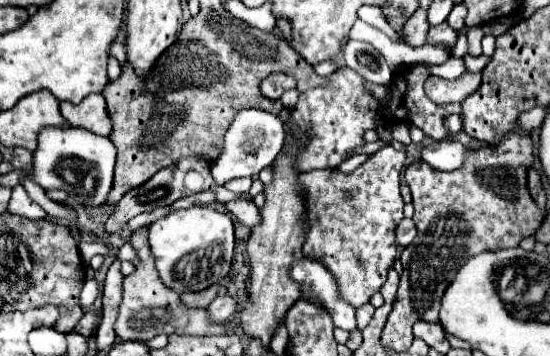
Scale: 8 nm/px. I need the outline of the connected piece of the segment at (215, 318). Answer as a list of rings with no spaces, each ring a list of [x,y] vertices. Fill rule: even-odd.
[[[219,295],[207,307],[207,313],[209,313],[211,323],[223,323],[223,321],[231,319],[235,311],[237,311],[237,299],[235,297],[229,297],[229,295]]]

